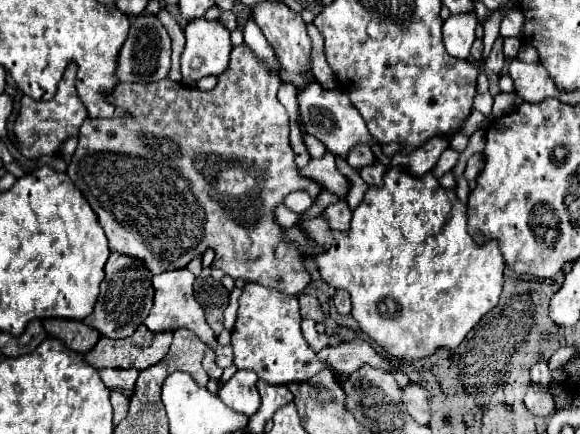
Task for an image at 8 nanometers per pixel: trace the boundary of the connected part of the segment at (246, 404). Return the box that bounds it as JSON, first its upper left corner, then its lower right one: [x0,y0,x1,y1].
[219,370,259,414]

